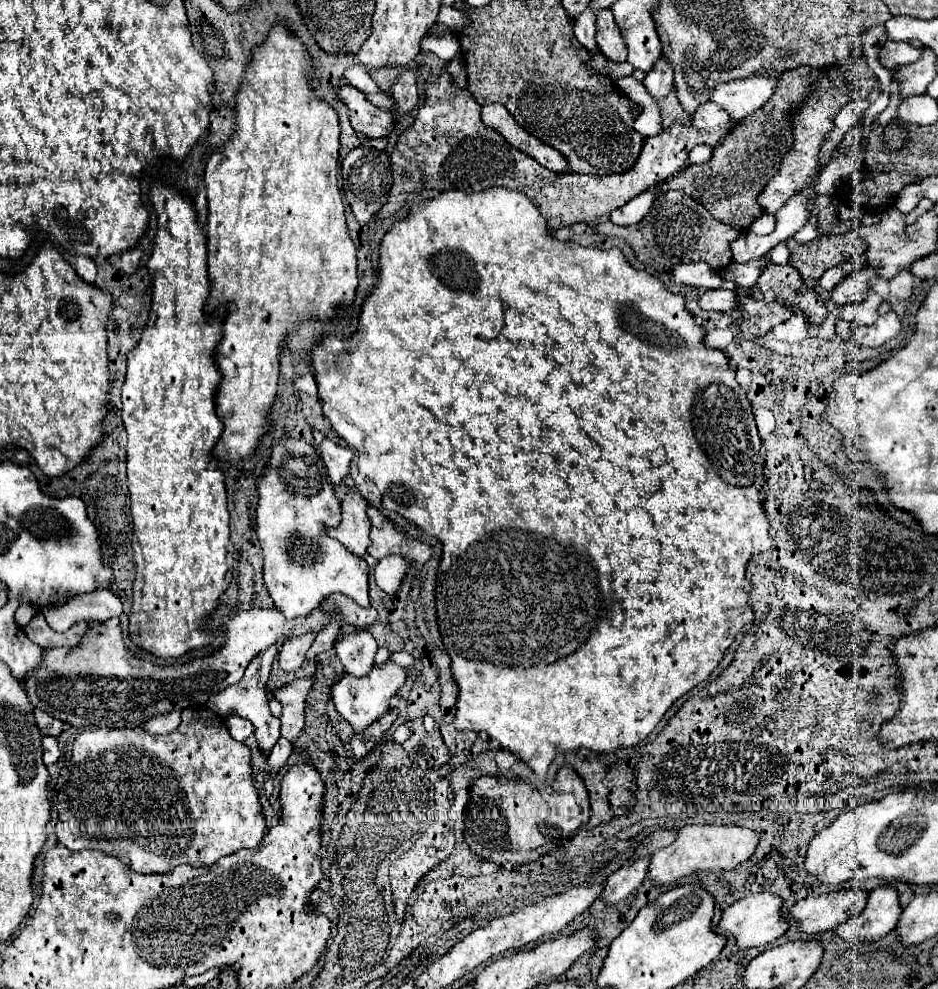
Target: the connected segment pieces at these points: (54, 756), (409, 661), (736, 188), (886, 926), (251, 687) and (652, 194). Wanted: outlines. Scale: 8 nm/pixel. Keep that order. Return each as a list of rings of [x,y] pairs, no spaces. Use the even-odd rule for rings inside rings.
[[[43,737],[43,763],[49,767],[53,765],[61,755],[61,749],[59,749],[59,743],[55,737]]]
[[[397,651],[391,655],[391,661],[395,661],[395,665],[403,667],[403,669],[411,669],[415,665],[415,659],[411,657],[411,653],[407,651]]]
[[[803,65],[789,69],[779,77],[779,85],[773,97],[753,115],[747,115],[735,125],[727,139],[713,149],[713,157],[703,165],[689,165],[679,171],[671,181],[665,181],[663,189],[679,189],[699,203],[721,223],[731,225],[739,231],[749,229],[749,225],[763,213],[759,205],[759,193],[769,183],[769,179],[779,169],[783,157],[791,151],[793,145],[793,117],[797,109],[811,97],[815,79],[809,75],[813,67]]]
[[[877,887],[869,893],[867,907],[859,915],[841,923],[835,933],[845,941],[877,941],[895,929],[899,913],[901,907],[897,891],[893,887]]]
[[[271,647],[271,649],[263,651],[263,653],[259,653],[259,655],[247,665],[245,675],[243,675],[243,679],[241,679],[239,683],[227,687],[225,691],[213,695],[213,697],[207,701],[207,707],[209,707],[211,711],[223,715],[223,717],[225,717],[229,711],[235,711],[239,717],[249,719],[249,721],[255,725],[255,739],[257,739],[259,747],[261,747],[265,753],[269,753],[271,747],[273,747],[273,745],[279,741],[279,737],[281,737],[281,733],[279,733],[281,721],[279,721],[279,717],[273,717],[273,715],[271,715],[269,703],[267,703],[269,699],[267,699],[267,695],[265,695],[265,683],[267,683],[267,679],[269,679],[271,663],[273,663],[273,659],[275,659],[277,649],[279,649],[279,647]]]
[[[659,183],[659,185],[657,185],[655,189],[651,189],[651,191],[645,189],[643,193],[639,193],[639,195],[633,197],[631,201],[627,201],[623,207],[615,209],[615,211],[611,213],[611,221],[613,221],[615,225],[635,225],[637,221],[641,221],[641,219],[647,215],[647,211],[651,209],[653,199],[659,197],[661,185],[663,185],[663,183]]]

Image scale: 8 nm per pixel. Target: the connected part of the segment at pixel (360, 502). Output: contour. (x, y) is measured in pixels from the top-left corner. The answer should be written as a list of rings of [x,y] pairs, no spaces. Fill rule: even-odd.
[[[349,491],[341,499],[341,513],[341,523],[337,527],[327,529],[327,535],[341,541],[343,547],[353,555],[365,557],[367,547],[371,543],[371,521],[367,517],[367,501],[357,491]]]

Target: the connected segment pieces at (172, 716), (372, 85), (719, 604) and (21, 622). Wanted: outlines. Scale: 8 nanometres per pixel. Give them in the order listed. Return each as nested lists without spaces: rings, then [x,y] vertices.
[[[181,710],[160,715],[143,724],[143,729],[151,734],[168,734],[173,732],[180,724]]]
[[[353,67],[345,71],[345,83],[355,85],[357,89],[361,89],[363,93],[381,93],[381,87],[367,75],[367,71],[363,67]]]
[[[499,187],[499,189],[483,189],[483,191],[479,191],[479,193],[471,193],[471,191],[441,191],[441,193],[439,193],[439,195],[437,195],[437,197],[431,197],[431,199],[425,199],[425,201],[421,201],[421,203],[417,203],[417,205],[413,205],[413,207],[411,207],[411,209],[409,209],[409,213],[407,213],[407,217],[405,217],[405,219],[401,219],[401,221],[397,221],[397,223],[393,223],[393,227],[391,227],[391,231],[387,231],[387,233],[385,233],[385,237],[383,237],[383,241],[381,241],[381,247],[379,247],[379,271],[377,271],[377,285],[375,285],[375,287],[373,287],[373,291],[371,291],[371,293],[369,293],[369,297],[367,297],[367,299],[365,299],[365,301],[363,301],[363,307],[361,307],[361,315],[359,315],[359,325],[357,325],[357,331],[355,331],[355,333],[353,333],[353,335],[351,335],[351,337],[349,337],[349,339],[343,339],[343,337],[339,337],[339,335],[325,335],[325,337],[323,337],[323,343],[321,343],[321,341],[317,341],[317,343],[313,343],[313,349],[311,349],[311,361],[313,361],[313,367],[315,367],[315,381],[317,381],[317,387],[319,387],[319,395],[321,395],[321,397],[319,397],[319,399],[321,399],[321,403],[323,403],[323,413],[325,413],[325,417],[327,417],[327,419],[329,419],[329,421],[331,421],[331,427],[333,427],[333,429],[335,429],[335,431],[337,431],[337,435],[339,435],[339,437],[341,437],[341,439],[345,439],[345,441],[347,441],[347,443],[349,443],[349,445],[351,445],[351,447],[355,447],[355,449],[357,449],[357,457],[359,457],[359,471],[361,471],[361,473],[363,473],[363,475],[367,475],[367,477],[369,477],[369,479],[371,479],[371,481],[373,481],[373,483],[375,483],[375,485],[377,485],[377,489],[379,489],[379,491],[381,491],[381,495],[383,495],[383,505],[385,505],[385,509],[389,509],[389,511],[395,511],[395,513],[399,513],[399,515],[401,515],[401,517],[405,517],[405,519],[407,519],[407,521],[411,521],[411,523],[415,523],[415,525],[417,525],[417,527],[419,527],[419,529],[423,529],[423,531],[425,531],[425,533],[429,533],[429,535],[435,535],[435,537],[437,537],[437,539],[439,539],[439,541],[441,541],[441,543],[443,543],[443,559],[441,559],[441,567],[439,567],[439,573],[437,573],[437,591],[435,591],[435,595],[437,595],[437,621],[439,621],[439,631],[441,631],[441,637],[443,637],[443,643],[445,643],[445,649],[447,649],[447,651],[449,651],[449,657],[451,657],[451,667],[453,667],[453,677],[455,677],[455,681],[457,681],[457,685],[459,685],[459,701],[457,701],[457,711],[455,711],[455,723],[453,723],[453,725],[455,725],[455,729],[457,729],[457,731],[475,731],[475,733],[479,733],[479,731],[485,731],[485,733],[487,733],[487,735],[489,735],[489,739],[495,739],[495,741],[499,741],[499,745],[501,745],[501,749],[505,749],[505,751],[509,751],[509,753],[513,753],[513,755],[517,755],[517,757],[519,757],[519,759],[521,759],[521,761],[523,761],[523,763],[525,763],[525,765],[529,765],[529,769],[531,769],[531,771],[533,771],[533,773],[535,773],[535,775],[537,775],[537,779],[541,779],[541,781],[545,781],[545,777],[547,777],[547,771],[549,771],[549,765],[551,765],[551,763],[553,763],[553,759],[555,759],[555,757],[557,757],[557,753],[565,753],[565,751],[579,751],[579,749],[589,749],[589,751],[595,751],[595,753],[611,753],[611,751],[617,751],[617,749],[623,749],[623,747],[633,747],[633,745],[637,745],[637,743],[641,743],[641,741],[643,741],[643,739],[645,739],[645,737],[647,737],[647,735],[649,735],[649,733],[651,733],[651,731],[653,731],[653,729],[655,729],[655,727],[657,727],[657,725],[659,725],[659,721],[661,721],[661,719],[663,719],[663,715],[665,715],[665,713],[667,713],[667,709],[669,709],[669,707],[671,707],[671,705],[673,705],[673,703],[675,703],[675,701],[677,701],[677,699],[679,699],[679,697],[683,697],[683,695],[685,695],[685,693],[687,693],[687,691],[689,691],[689,689],[693,689],[693,687],[695,687],[695,685],[699,685],[699,683],[701,683],[701,681],[705,681],[705,679],[707,679],[707,677],[709,677],[709,675],[711,675],[711,671],[713,671],[713,669],[715,669],[715,667],[717,667],[717,665],[719,665],[719,661],[721,661],[721,659],[723,659],[723,655],[725,655],[725,651],[727,651],[727,647],[729,647],[729,645],[731,645],[731,643],[733,643],[733,639],[735,639],[735,635],[737,635],[737,633],[739,633],[739,631],[741,631],[741,629],[743,629],[743,625],[745,625],[745,623],[749,623],[749,621],[751,621],[751,619],[753,619],[753,613],[751,613],[751,609],[749,609],[749,605],[747,605],[747,597],[749,597],[749,591],[751,591],[751,585],[749,585],[749,581],[745,581],[745,565],[747,565],[747,561],[749,561],[749,557],[751,557],[751,555],[753,555],[753,553],[759,553],[759,551],[767,551],[767,549],[769,549],[769,547],[771,547],[771,537],[769,537],[769,525],[767,525],[767,519],[765,519],[765,513],[763,513],[763,505],[761,505],[761,499],[759,499],[759,491],[761,491],[761,487],[763,487],[763,483],[765,483],[765,475],[763,475],[763,461],[761,461],[761,455],[759,455],[759,447],[761,447],[761,439],[759,439],[759,433],[757,433],[757,425],[755,425],[755,421],[753,421],[753,411],[751,411],[751,405],[749,405],[749,401],[747,401],[747,395],[745,395],[745,391],[743,391],[743,389],[741,389],[741,387],[739,387],[739,385],[737,385],[737,381],[735,381],[735,371],[731,371],[731,369],[729,369],[729,367],[727,367],[727,357],[725,357],[725,355],[723,355],[723,353],[721,353],[721,351],[717,351],[717,349],[709,349],[709,347],[705,347],[705,345],[703,345],[703,327],[699,327],[699,325],[697,325],[697,323],[695,323],[695,319],[693,319],[693,317],[691,317],[691,313],[689,313],[689,311],[687,311],[687,307],[685,307],[685,301],[683,301],[683,297],[681,297],[681,295],[673,295],[673,293],[669,293],[669,291],[665,291],[665,287],[663,287],[663,283],[661,283],[661,281],[659,281],[659,279],[657,279],[657,277],[653,277],[653,275],[651,275],[651,273],[647,273],[647,271],[637,271],[637,269],[633,269],[633,267],[631,267],[631,265],[629,265],[629,261],[627,261],[627,259],[625,259],[625,255],[623,255],[623,253],[621,253],[621,251],[619,251],[619,249],[609,249],[609,251],[603,251],[603,249],[595,249],[595,247],[583,247],[583,245],[579,245],[579,243],[573,243],[573,241],[559,241],[559,239],[555,239],[555,237],[553,237],[553,235],[551,235],[551,233],[549,233],[549,227],[537,227],[537,213],[527,213],[527,211],[521,211],[521,197],[517,197],[517,195],[511,195],[511,189],[503,189],[503,187]]]
[[[23,603],[23,605],[15,611],[15,623],[17,623],[19,627],[25,627],[25,625],[31,621],[31,617],[33,617],[35,613],[39,613],[39,607]]]

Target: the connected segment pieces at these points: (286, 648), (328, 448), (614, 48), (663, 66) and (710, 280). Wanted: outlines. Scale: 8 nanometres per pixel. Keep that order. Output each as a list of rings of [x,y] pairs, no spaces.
[[[307,633],[303,637],[291,639],[283,643],[283,649],[279,651],[279,665],[283,671],[297,671],[305,659],[305,653],[309,651],[311,643],[315,639],[315,633]]]
[[[323,439],[323,443],[321,443],[321,459],[327,465],[331,483],[335,487],[339,487],[343,483],[343,479],[349,475],[349,463],[353,459],[353,449],[341,447],[341,445],[333,443],[331,439]]]
[[[601,9],[597,11],[597,45],[599,51],[611,59],[611,61],[625,61],[627,57],[627,47],[625,41],[619,33],[619,27],[613,21],[611,9]]]
[[[661,57],[655,67],[647,73],[645,81],[643,81],[647,93],[653,99],[663,99],[669,95],[669,91],[673,89],[673,69],[671,65],[665,61],[665,57]]]
[[[683,263],[669,271],[671,283],[675,285],[691,285],[691,287],[703,287],[703,289],[717,289],[721,287],[723,279],[717,271],[713,271],[707,263]]]

